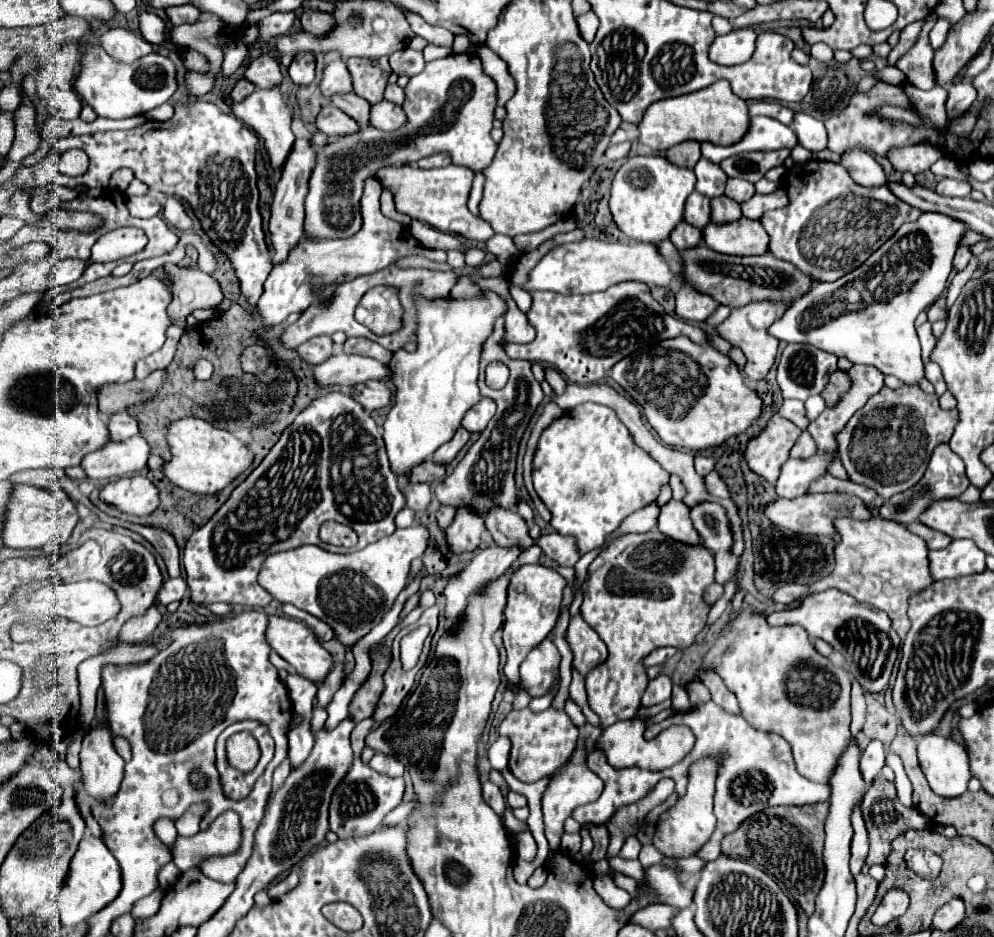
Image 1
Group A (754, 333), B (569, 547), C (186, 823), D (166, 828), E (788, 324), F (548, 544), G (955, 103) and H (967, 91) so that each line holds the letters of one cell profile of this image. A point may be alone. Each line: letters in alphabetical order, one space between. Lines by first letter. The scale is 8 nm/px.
A
B F
C
D
E
G H

